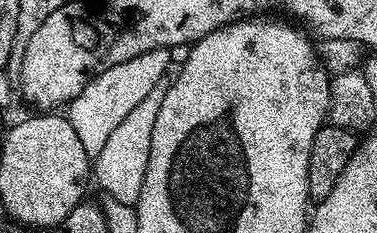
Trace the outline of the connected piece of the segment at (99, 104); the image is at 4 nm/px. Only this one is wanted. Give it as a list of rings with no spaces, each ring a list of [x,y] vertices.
[[[168,48],[149,50],[139,57],[130,58],[120,65],[100,71],[87,83],[77,98],[68,103],[69,111],[66,110],[65,116],[91,159],[101,153],[117,125],[121,125],[121,121],[164,80],[163,75],[171,63],[171,55],[172,52]]]

